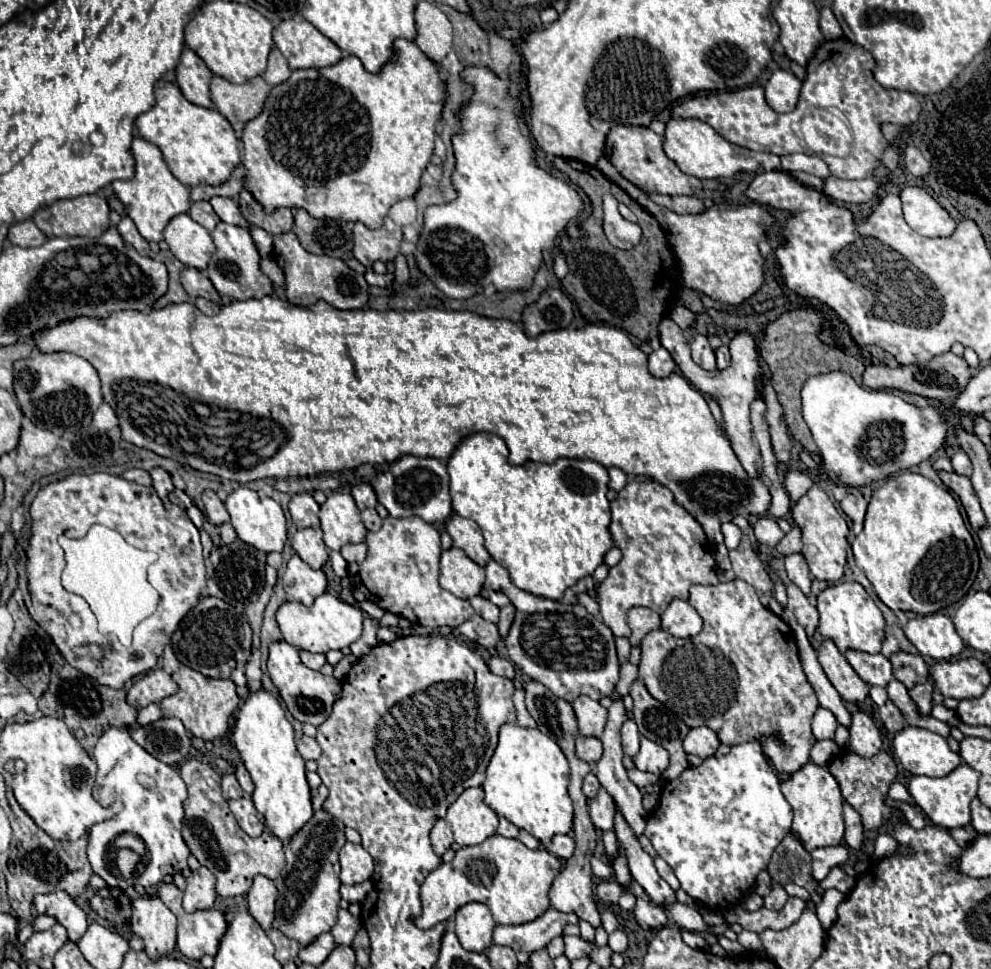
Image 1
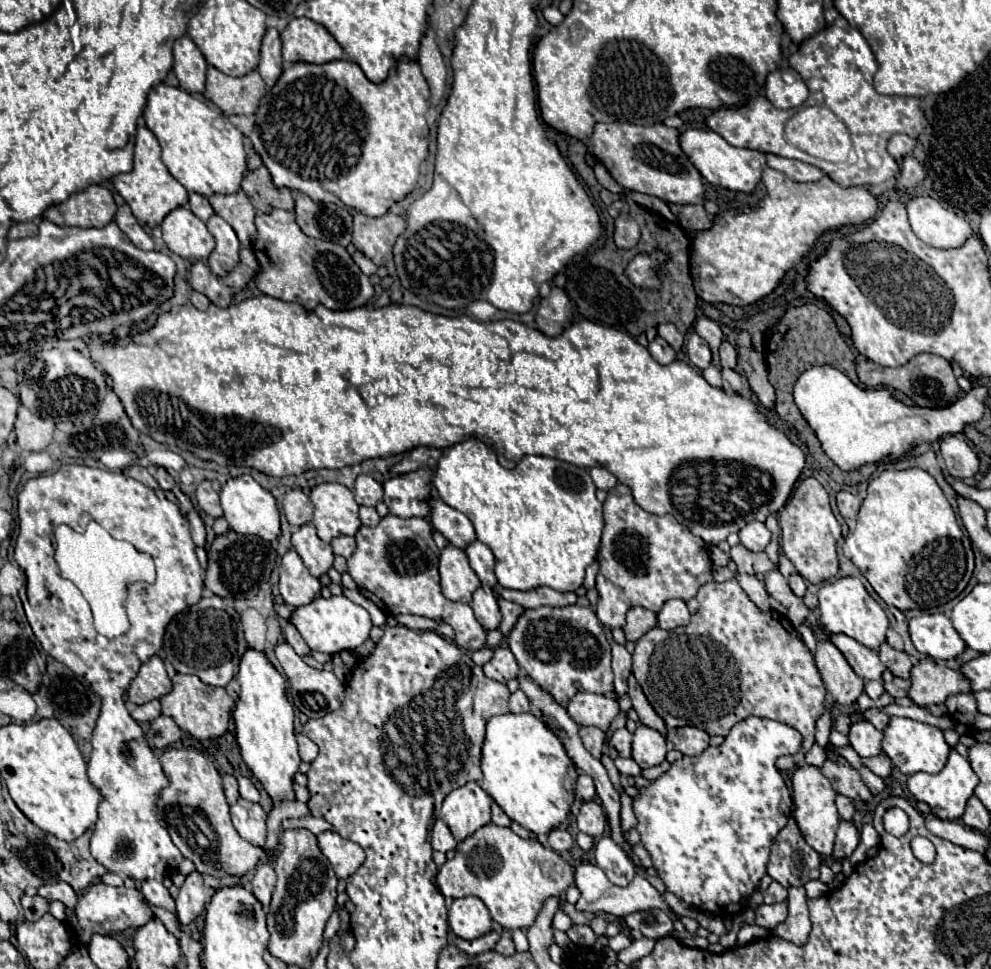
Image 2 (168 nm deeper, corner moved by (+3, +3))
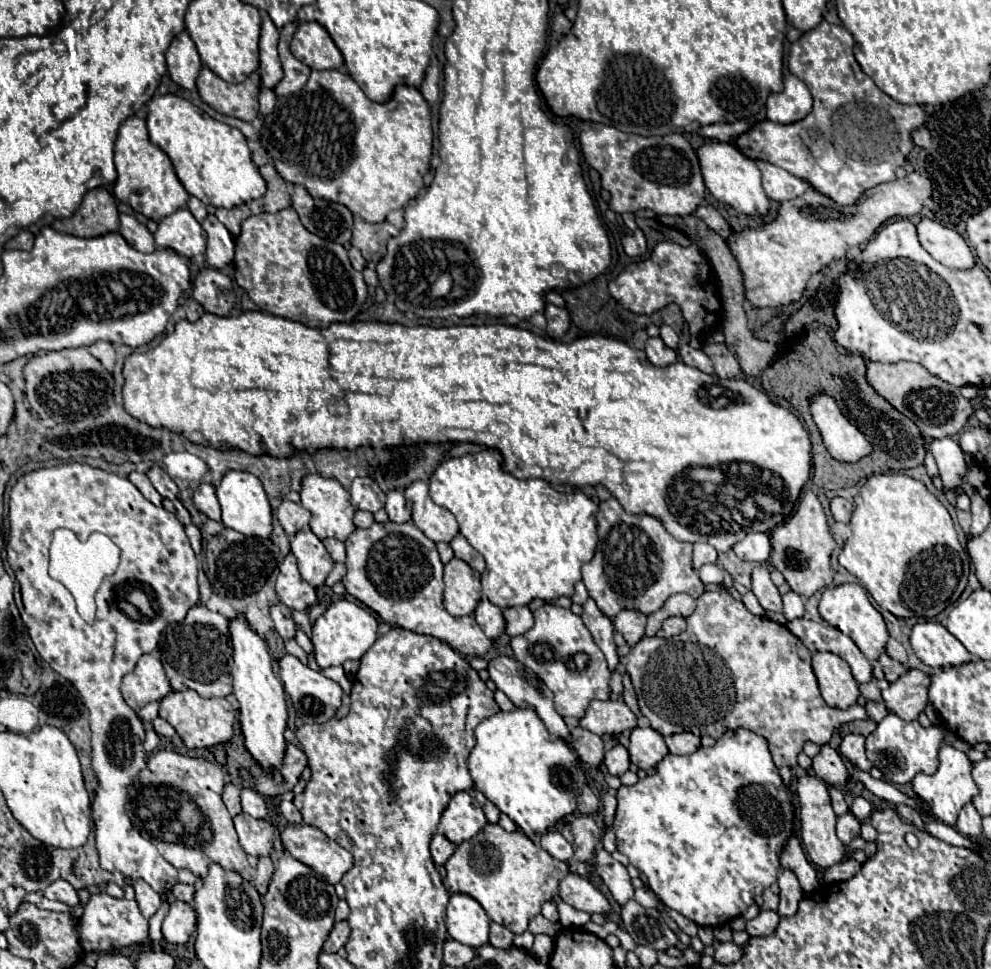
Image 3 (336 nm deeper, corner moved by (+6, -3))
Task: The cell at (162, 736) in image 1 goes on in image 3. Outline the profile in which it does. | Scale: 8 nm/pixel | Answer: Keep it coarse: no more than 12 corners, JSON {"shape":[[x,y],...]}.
{"shape":[[159,716],[153,720],[153,728],[159,736],[175,736],[175,728]]}

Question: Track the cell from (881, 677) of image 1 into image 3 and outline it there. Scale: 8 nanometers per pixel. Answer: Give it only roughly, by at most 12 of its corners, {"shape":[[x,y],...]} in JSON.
{"shape":[[797,618],[787,628],[811,650],[833,652],[863,684],[869,660],[835,626]]}

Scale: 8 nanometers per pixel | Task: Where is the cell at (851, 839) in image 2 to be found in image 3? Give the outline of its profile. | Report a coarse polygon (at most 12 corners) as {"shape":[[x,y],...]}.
{"shape":[[851,812],[839,816],[837,836],[849,844],[859,836],[859,820]]}

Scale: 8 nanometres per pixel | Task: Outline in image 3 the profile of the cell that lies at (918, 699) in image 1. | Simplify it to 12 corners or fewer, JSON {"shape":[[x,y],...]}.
{"shape":[[877,682],[859,684],[861,694],[867,700],[881,702],[881,690]]}

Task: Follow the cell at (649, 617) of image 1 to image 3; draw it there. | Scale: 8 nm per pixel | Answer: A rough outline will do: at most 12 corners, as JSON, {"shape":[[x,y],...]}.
{"shape":[[621,610],[615,630],[629,646],[645,634],[647,616],[637,610]]}

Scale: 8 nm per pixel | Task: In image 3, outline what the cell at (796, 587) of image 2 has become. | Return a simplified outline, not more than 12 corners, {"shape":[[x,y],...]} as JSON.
{"shape":[[795,592],[783,594],[787,622],[803,616],[803,598]]}

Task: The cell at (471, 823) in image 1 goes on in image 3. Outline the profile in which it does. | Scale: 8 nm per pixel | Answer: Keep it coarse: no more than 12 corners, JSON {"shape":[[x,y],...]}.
{"shape":[[457,792],[439,832],[453,844],[471,840],[487,818],[469,792]]}

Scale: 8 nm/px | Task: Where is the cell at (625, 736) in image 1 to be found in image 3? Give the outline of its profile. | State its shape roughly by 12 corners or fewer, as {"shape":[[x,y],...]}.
{"shape":[[621,744],[605,752],[611,776],[629,770],[629,754]]}

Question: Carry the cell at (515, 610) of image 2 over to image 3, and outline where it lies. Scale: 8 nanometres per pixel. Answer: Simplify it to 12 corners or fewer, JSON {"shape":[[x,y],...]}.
{"shape":[[529,606],[503,610],[507,634],[519,636],[533,628]]}

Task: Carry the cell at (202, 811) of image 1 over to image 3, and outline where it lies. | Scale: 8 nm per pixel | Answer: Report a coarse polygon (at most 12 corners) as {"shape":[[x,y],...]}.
{"shape":[[157,750],[131,826],[175,868],[249,866],[217,764]]}

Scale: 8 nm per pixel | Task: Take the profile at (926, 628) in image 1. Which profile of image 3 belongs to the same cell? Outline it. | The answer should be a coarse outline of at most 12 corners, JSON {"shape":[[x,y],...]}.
{"shape":[[939,622],[911,630],[917,658],[933,668],[971,660]]}

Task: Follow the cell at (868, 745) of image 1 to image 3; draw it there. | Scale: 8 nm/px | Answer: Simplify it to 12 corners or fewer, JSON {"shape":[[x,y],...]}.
{"shape":[[847,734],[839,754],[863,772],[871,770],[865,738]]}

